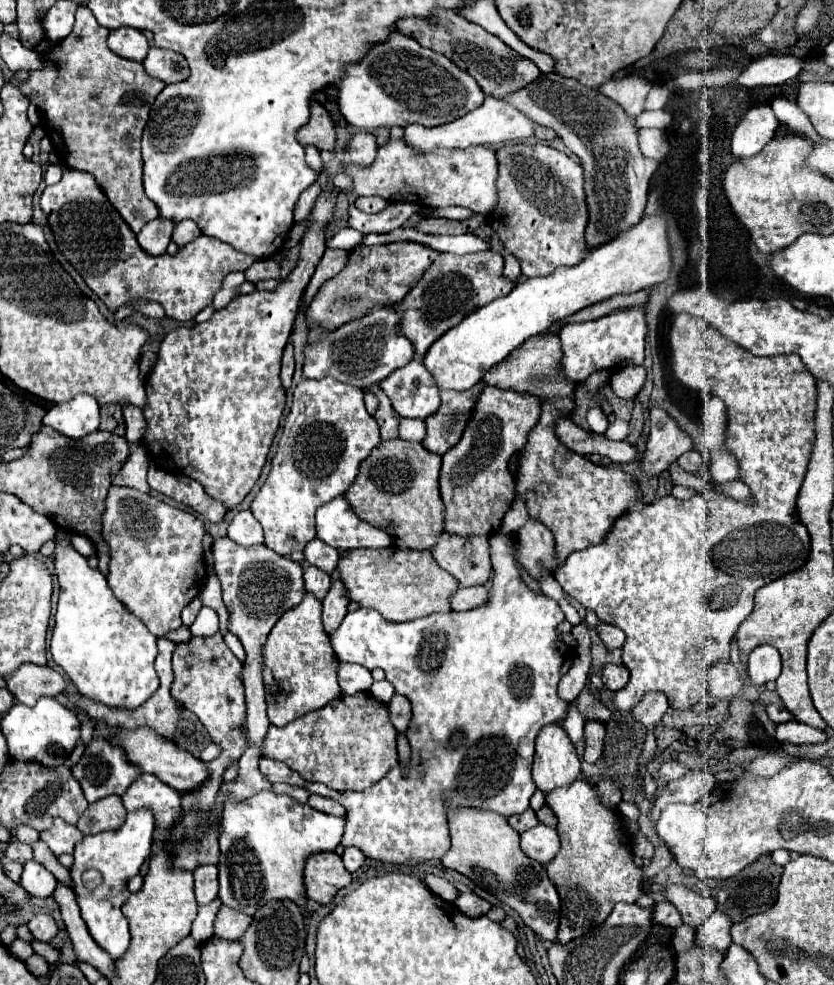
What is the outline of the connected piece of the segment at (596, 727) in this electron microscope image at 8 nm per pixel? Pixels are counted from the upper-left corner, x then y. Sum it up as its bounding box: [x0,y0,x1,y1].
[584,722,606,762]

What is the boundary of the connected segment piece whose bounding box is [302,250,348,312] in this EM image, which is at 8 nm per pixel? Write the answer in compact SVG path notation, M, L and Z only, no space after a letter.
M326 250L326 252L324 252L324 256L322 256L320 264L316 266L316 272L314 272L314 276L312 276L312 280L310 280L308 288L306 288L306 292L304 292L302 312L306 312L306 308L310 306L312 298L314 298L316 292L320 290L320 286L322 286L326 280L330 280L332 276L336 276L336 274L342 270L342 266L346 266L346 262L348 262L348 252L346 252L346 250Z

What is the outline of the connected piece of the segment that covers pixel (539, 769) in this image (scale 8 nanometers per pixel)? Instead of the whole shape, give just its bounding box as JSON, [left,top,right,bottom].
[532,726,580,794]

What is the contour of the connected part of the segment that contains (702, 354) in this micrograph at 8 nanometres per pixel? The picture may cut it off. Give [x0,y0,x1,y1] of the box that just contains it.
[554,314,816,706]

